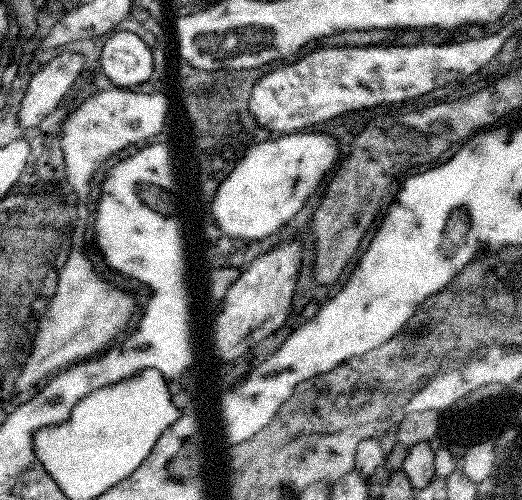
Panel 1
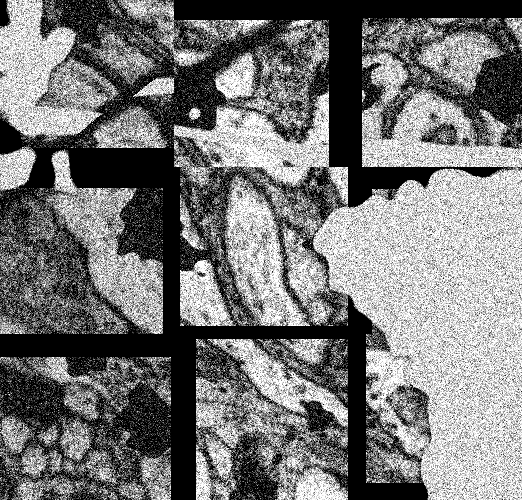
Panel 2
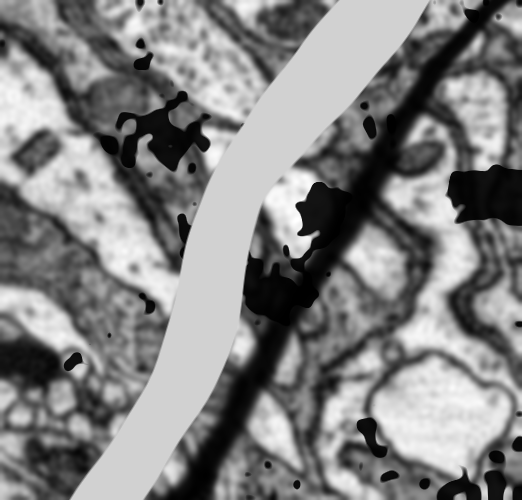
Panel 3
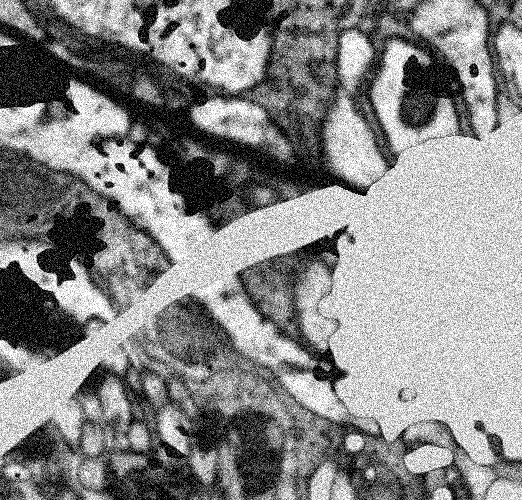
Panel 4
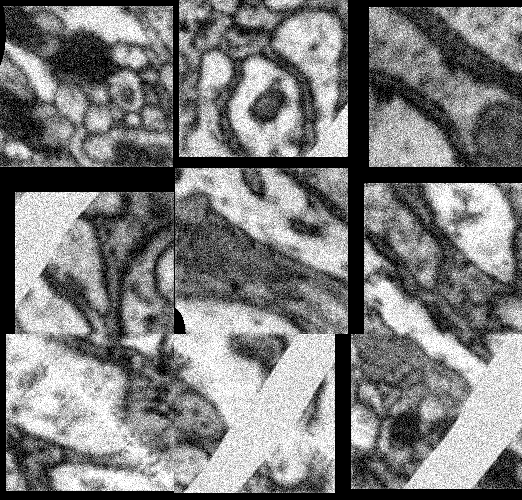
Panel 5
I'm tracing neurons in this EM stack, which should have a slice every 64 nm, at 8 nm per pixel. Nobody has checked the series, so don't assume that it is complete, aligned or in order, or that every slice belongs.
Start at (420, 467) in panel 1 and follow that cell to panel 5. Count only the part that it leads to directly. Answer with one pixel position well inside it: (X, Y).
(125, 86)

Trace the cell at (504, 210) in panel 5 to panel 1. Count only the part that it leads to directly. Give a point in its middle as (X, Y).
(277, 173)

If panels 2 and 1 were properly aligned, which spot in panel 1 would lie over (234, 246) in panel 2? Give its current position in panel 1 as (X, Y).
(275, 314)

